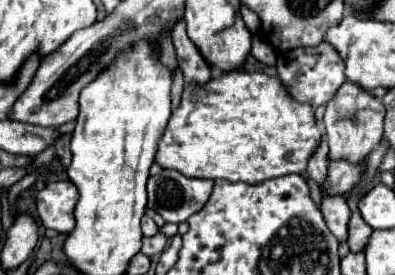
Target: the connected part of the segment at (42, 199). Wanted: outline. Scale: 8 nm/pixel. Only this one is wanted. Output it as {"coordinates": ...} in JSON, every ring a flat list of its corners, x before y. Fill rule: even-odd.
{"coordinates":[[52,181,38,193,38,217,46,229,70,233,76,225,74,207,78,189,72,181]]}

